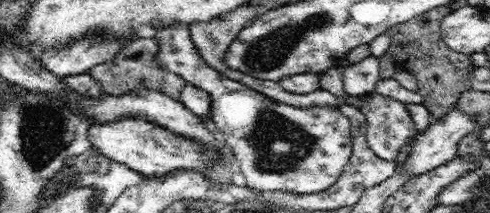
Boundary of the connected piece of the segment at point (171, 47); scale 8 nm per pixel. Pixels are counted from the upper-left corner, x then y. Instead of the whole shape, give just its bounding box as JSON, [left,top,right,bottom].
[156,24,353,194]

